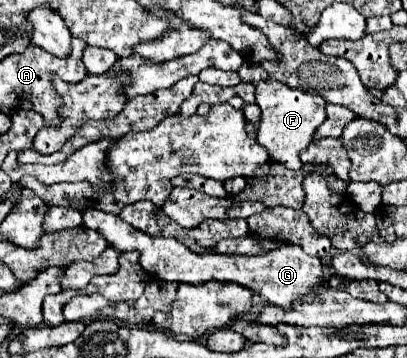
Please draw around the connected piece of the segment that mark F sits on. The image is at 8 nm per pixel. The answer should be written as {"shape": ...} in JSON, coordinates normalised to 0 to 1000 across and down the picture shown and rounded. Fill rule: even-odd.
{"shape":[[[671,221],[631,232],[627,243],[631,243],[627,254],[631,293],[641,304],[641,338],[631,372],[636,405],[656,416],[666,450],[700,461],[705,472],[740,472],[744,455],[735,444],[735,422],[769,394],[779,355],[799,338],[799,277],[789,277],[774,260],[715,249],[700,232]]]}

